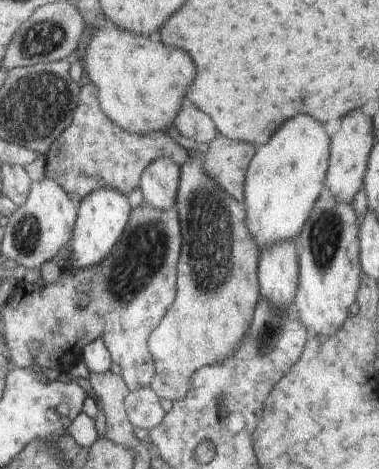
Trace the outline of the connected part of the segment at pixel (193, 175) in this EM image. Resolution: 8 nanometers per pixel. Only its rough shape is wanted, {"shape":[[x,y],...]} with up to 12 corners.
{"shape":[[188,144],[176,301],[148,337],[171,402],[240,345],[261,297],[246,205]]}

